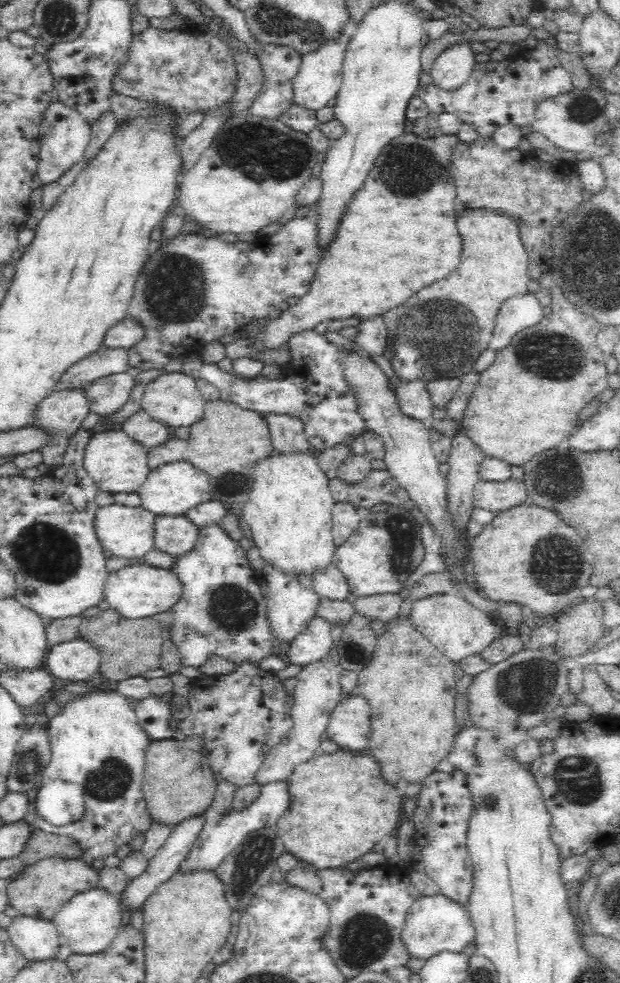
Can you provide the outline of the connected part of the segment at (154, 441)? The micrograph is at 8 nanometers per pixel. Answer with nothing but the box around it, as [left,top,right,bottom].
[121,410,170,449]

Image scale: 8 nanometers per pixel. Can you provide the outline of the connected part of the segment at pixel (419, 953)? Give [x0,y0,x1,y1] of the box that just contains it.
[401,892,475,960]

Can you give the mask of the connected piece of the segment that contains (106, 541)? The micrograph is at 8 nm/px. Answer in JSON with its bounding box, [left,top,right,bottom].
[93,503,156,561]

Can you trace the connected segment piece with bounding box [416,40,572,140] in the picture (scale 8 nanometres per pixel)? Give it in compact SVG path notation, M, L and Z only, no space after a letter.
M540 40L532 49L521 46L503 61L476 62L468 82L456 90L445 91L430 83L420 87L416 95L428 106L431 115L454 114L463 124L474 127L479 138L491 140L502 126L521 128L530 125L540 102L572 88L570 74L564 69L557 51Z

